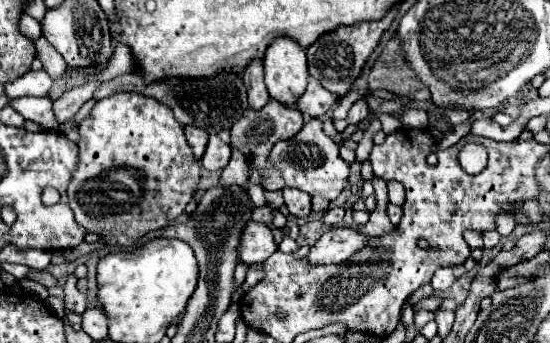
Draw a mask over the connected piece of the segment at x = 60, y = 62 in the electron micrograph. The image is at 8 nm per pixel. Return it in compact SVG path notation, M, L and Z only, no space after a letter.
M41 35L34 41L37 58L42 62L43 69L53 80L63 78L66 75L67 64L63 57L47 42L46 38Z

